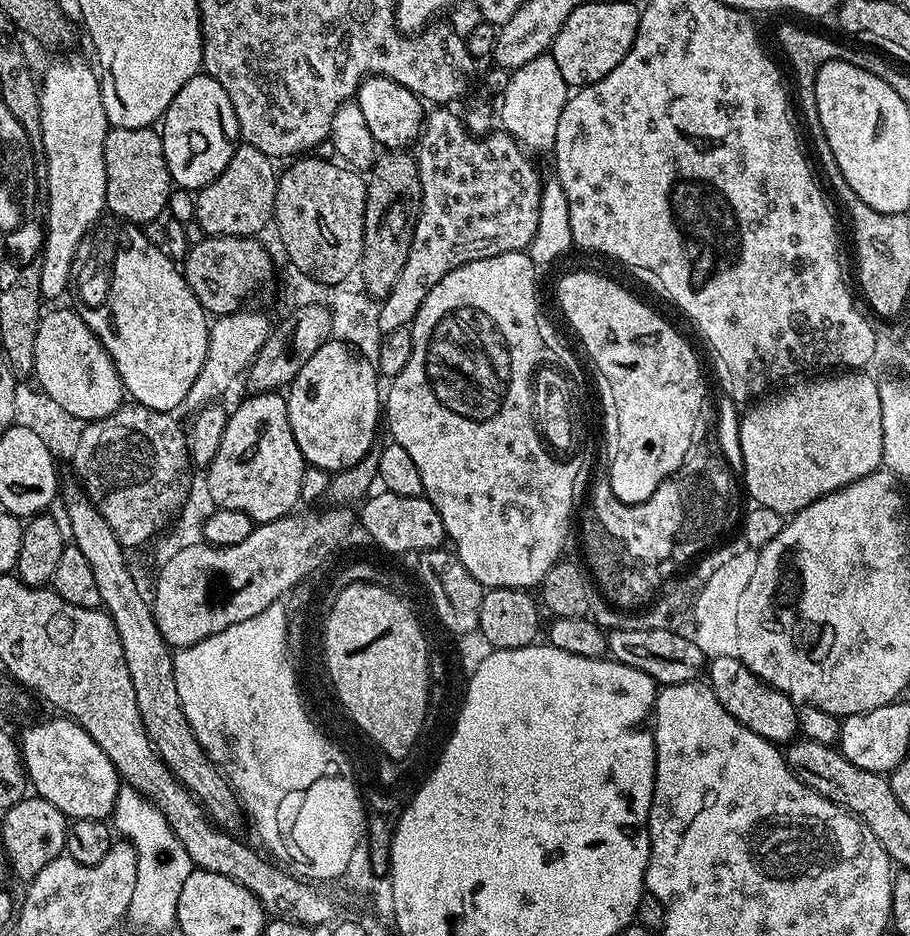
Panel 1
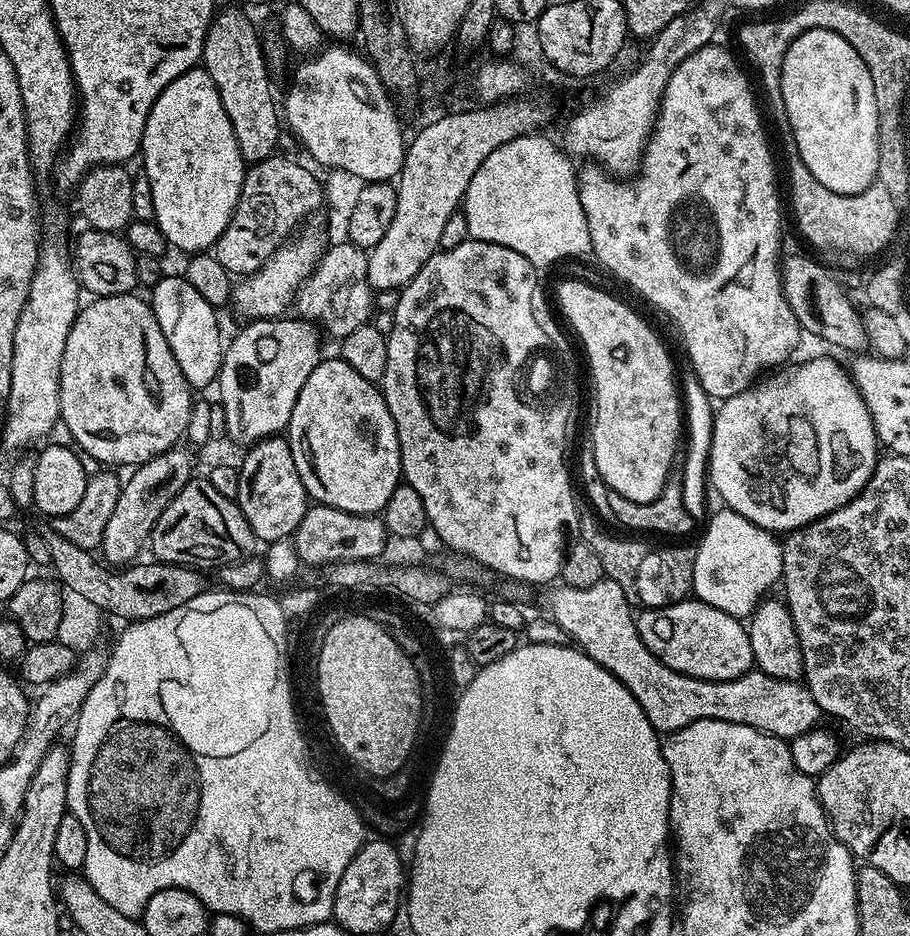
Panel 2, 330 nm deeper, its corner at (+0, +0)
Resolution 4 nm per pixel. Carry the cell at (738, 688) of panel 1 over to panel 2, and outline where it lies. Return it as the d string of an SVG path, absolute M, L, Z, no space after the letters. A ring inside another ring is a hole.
M689 598L661 608L645 608L635 617L636 629L642 642L670 670L678 670L699 680L733 680L753 671L748 629L737 617L726 614L706 602Z

